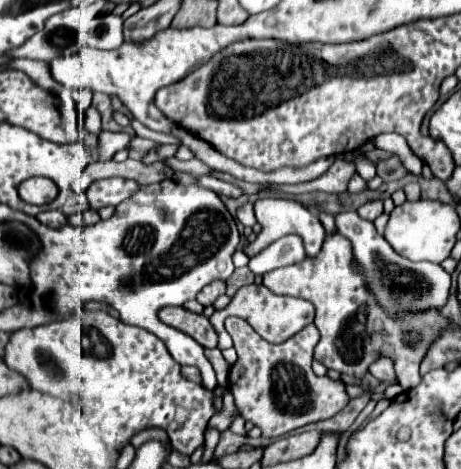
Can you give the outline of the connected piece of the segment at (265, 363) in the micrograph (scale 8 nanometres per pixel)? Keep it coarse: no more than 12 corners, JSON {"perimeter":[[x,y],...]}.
{"perimeter":[[226,319],[228,385],[262,437],[330,419],[350,397],[316,377],[318,329],[264,341]]}

